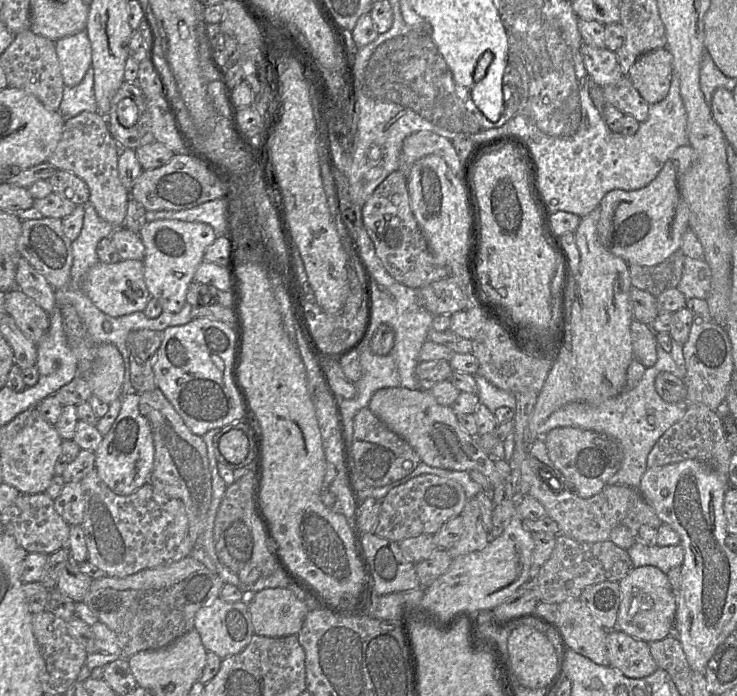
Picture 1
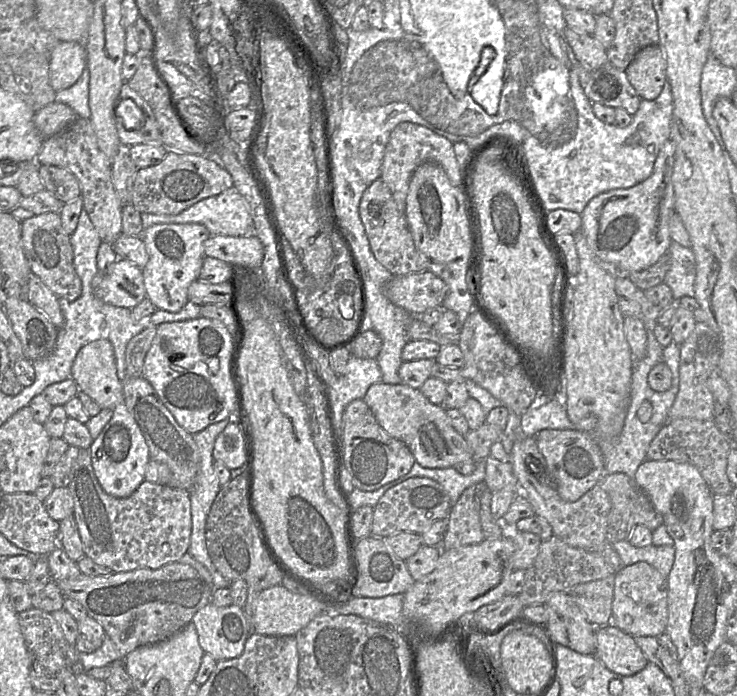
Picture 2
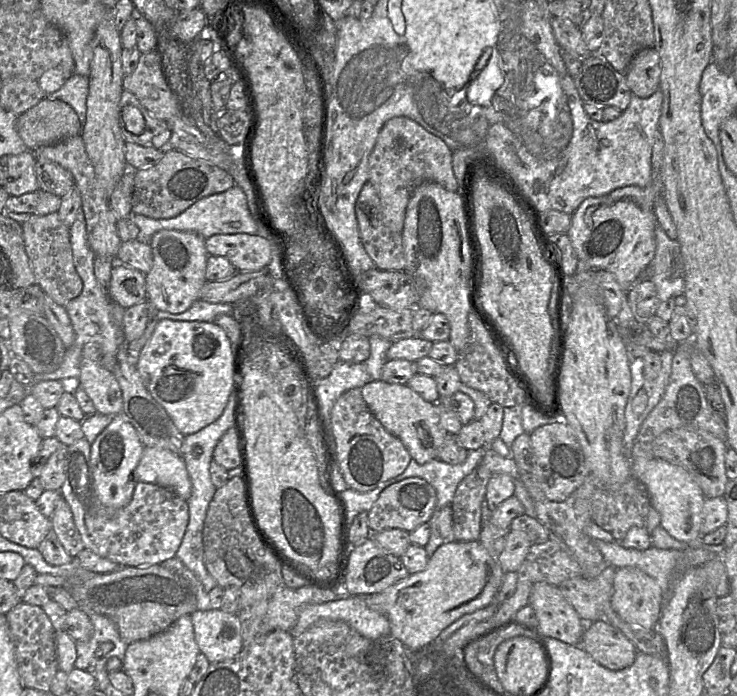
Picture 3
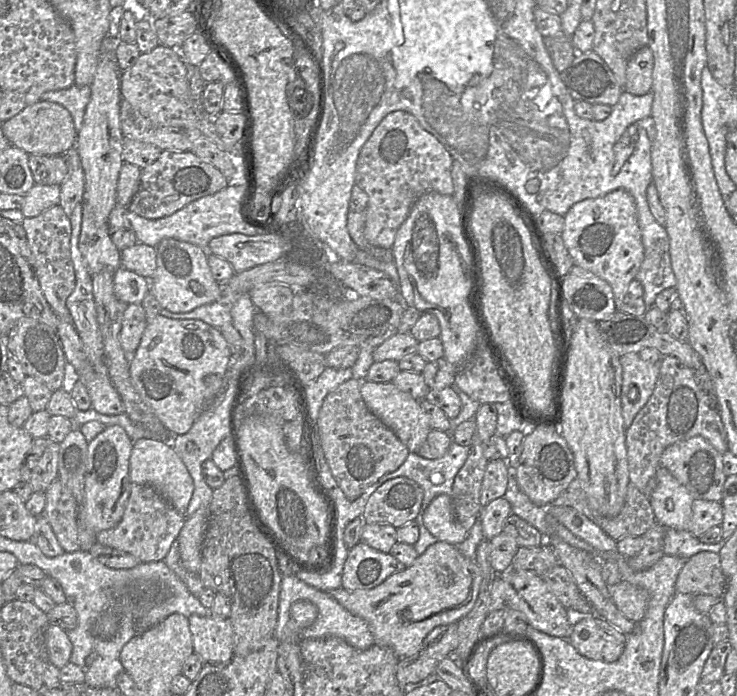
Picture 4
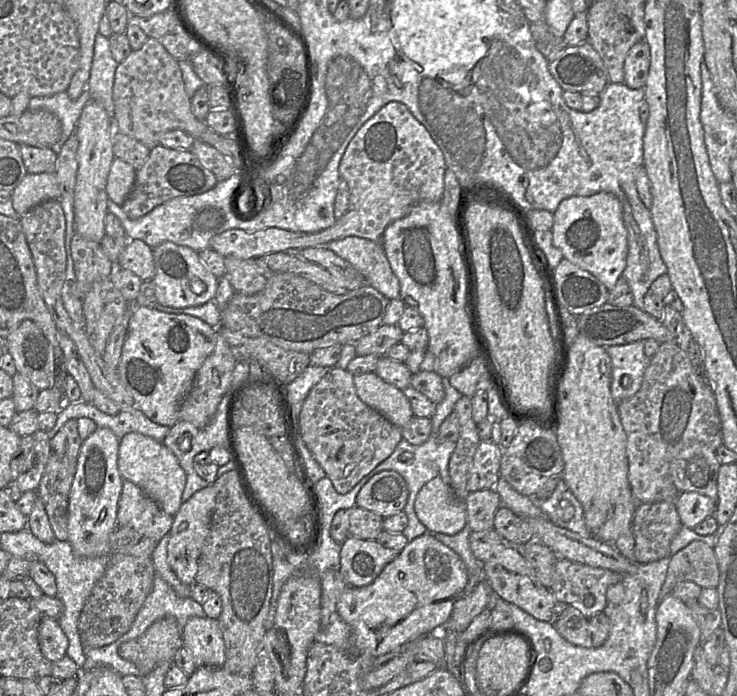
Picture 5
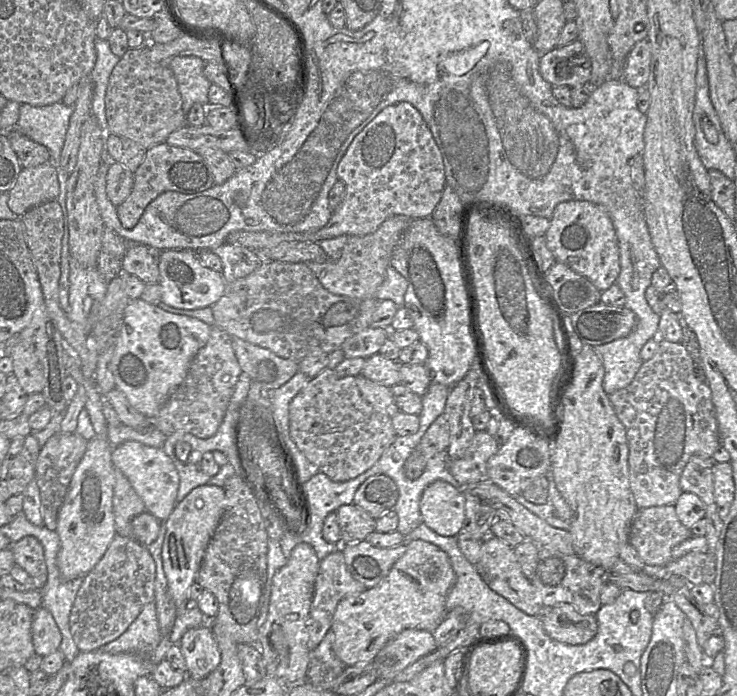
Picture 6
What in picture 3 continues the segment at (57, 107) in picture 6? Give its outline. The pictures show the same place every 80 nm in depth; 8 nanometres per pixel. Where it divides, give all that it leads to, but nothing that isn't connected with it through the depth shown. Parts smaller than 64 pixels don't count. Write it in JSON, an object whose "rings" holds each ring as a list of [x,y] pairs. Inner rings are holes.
{"rings":[[[74,73],[59,90],[45,98],[67,103],[77,114],[82,129],[86,121],[88,93],[89,78]]]}

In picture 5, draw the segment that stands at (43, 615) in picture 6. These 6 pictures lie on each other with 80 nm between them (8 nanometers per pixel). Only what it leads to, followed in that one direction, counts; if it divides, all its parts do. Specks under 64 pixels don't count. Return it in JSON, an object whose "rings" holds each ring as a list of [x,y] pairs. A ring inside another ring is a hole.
{"rings":[[[42,618],[39,624],[39,643],[43,656],[52,663],[67,655],[69,641],[56,619]]]}

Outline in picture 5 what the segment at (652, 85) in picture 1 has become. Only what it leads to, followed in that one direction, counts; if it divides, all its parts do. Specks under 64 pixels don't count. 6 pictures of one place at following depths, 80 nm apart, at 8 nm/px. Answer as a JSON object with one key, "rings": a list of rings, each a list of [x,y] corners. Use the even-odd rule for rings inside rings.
{"rings":[[[645,39],[636,42],[624,61],[624,83],[632,89],[645,87],[650,67],[650,47]]]}

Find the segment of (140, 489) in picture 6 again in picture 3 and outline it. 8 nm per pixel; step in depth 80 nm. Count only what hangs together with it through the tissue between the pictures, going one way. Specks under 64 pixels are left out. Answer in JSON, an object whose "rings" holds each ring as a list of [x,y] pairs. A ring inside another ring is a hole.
{"rings":[[[145,446],[133,477],[136,482],[168,488],[184,501],[191,496],[192,484],[186,465],[182,457],[169,450]]]}

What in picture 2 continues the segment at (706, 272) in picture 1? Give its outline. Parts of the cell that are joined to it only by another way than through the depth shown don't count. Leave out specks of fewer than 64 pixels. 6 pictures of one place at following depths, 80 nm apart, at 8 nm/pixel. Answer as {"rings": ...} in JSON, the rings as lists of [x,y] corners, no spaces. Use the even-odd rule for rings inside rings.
{"rings":[[[672,241],[666,254],[669,255],[670,267],[664,283],[670,287],[674,300],[694,297],[696,258],[692,249]]]}

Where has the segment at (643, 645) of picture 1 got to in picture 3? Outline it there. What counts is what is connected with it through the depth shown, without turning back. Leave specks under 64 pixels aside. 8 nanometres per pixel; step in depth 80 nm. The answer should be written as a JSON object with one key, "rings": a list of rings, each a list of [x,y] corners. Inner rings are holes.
{"rings":[[[605,619],[586,625],[580,646],[597,663],[614,671],[631,666],[638,652],[635,645]]]}

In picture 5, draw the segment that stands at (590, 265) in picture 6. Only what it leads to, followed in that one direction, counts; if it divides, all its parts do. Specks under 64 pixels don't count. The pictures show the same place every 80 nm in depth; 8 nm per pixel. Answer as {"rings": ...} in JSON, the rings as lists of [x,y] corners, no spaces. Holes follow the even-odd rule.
{"rings":[[[599,192],[588,197],[572,196],[564,199],[553,214],[551,232],[553,244],[561,250],[564,259],[592,274],[609,291],[615,286],[626,267],[628,255],[627,230],[623,221],[622,205],[615,195]]]}

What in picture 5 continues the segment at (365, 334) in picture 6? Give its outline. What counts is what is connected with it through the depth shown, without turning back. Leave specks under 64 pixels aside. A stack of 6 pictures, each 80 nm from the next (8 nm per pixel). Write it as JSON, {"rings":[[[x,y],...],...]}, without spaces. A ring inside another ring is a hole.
{"rings":[[[381,325],[354,344],[356,355],[384,356],[393,345],[401,342],[402,335],[403,331],[397,325]]]}

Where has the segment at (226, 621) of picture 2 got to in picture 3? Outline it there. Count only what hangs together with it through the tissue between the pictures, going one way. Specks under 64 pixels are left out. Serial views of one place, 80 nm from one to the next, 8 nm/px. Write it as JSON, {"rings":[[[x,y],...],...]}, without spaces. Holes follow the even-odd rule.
{"rings":[[[219,609],[191,614],[195,640],[210,663],[234,658],[243,648],[241,623],[236,613]]]}

